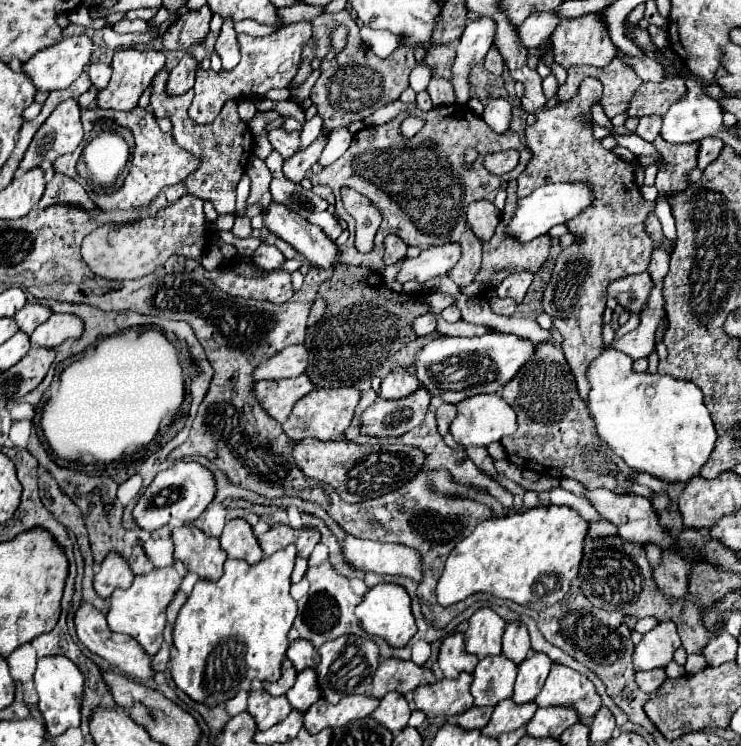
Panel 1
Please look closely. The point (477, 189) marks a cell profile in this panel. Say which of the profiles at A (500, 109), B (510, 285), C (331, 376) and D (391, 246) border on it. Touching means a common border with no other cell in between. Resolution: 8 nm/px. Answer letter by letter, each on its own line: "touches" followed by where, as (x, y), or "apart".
A: touches (491, 128)
B: apart
C: touches (360, 266)
D: touches (383, 244)

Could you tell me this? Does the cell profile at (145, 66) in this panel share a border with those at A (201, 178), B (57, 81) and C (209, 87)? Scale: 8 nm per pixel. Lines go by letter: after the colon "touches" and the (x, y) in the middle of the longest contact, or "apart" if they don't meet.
A: touches (155, 75)
B: apart
C: apart

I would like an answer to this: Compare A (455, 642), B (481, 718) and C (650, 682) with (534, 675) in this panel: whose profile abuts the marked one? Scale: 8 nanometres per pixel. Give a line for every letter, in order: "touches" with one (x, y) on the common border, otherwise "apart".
A: apart
B: apart
C: apart

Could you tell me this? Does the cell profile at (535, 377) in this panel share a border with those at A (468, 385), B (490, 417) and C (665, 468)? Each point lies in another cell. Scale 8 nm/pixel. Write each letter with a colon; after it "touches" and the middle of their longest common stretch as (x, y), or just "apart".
A: touches (519, 369)
B: touches (515, 414)
C: touches (606, 442)

